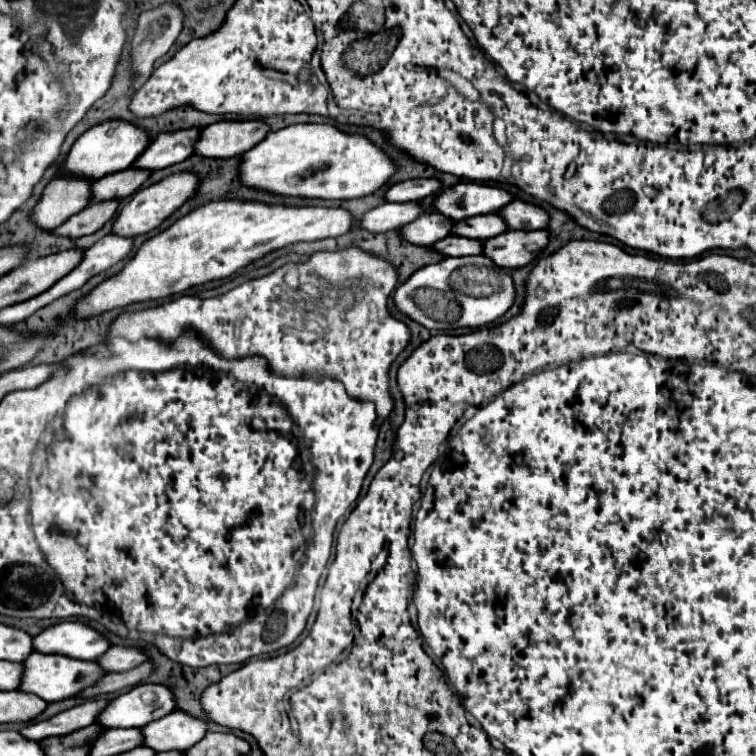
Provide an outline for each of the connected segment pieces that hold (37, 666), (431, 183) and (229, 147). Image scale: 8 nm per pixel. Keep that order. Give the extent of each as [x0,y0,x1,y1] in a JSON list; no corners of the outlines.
[[17,653,105,703],[385,179,441,203],[195,121,269,159]]

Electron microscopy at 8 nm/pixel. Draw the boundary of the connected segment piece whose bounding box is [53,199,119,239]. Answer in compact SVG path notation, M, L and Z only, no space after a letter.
M105 201L105 203L95 203L95 205L87 205L83 211L71 215L71 219L67 219L63 225L59 225L53 235L59 237L69 237L69 239L77 239L83 235L91 235L95 231L99 231L117 211L119 201Z

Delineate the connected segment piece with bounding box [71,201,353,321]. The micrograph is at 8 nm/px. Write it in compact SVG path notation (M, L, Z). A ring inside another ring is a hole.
M245 201L207 203L205 207L197 207L185 217L177 219L159 235L147 239L117 275L107 277L75 303L71 317L75 321L91 319L117 307L171 297L191 287L205 285L209 281L229 279L239 269L269 255L271 251L283 249L299 241L339 237L347 233L351 225L351 213L341 207L295 209L283 205L263 205ZM169 281L177 281L175 287L169 287Z

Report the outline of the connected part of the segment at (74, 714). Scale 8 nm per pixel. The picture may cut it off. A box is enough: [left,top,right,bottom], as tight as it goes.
[19,699,109,741]

